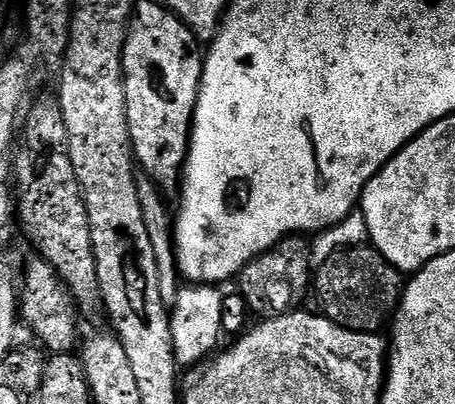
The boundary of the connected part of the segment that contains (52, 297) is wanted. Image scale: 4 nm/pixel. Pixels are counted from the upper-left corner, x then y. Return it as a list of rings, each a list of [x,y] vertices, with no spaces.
[[[38,256],[32,258],[27,278],[25,274],[21,282],[19,318],[22,325],[31,329],[36,339],[40,338],[48,346],[51,354],[70,354],[76,349],[77,339],[80,337],[79,326],[75,323],[75,314],[77,315],[75,299],[71,297],[71,291],[59,278],[59,273],[44,258]]]

